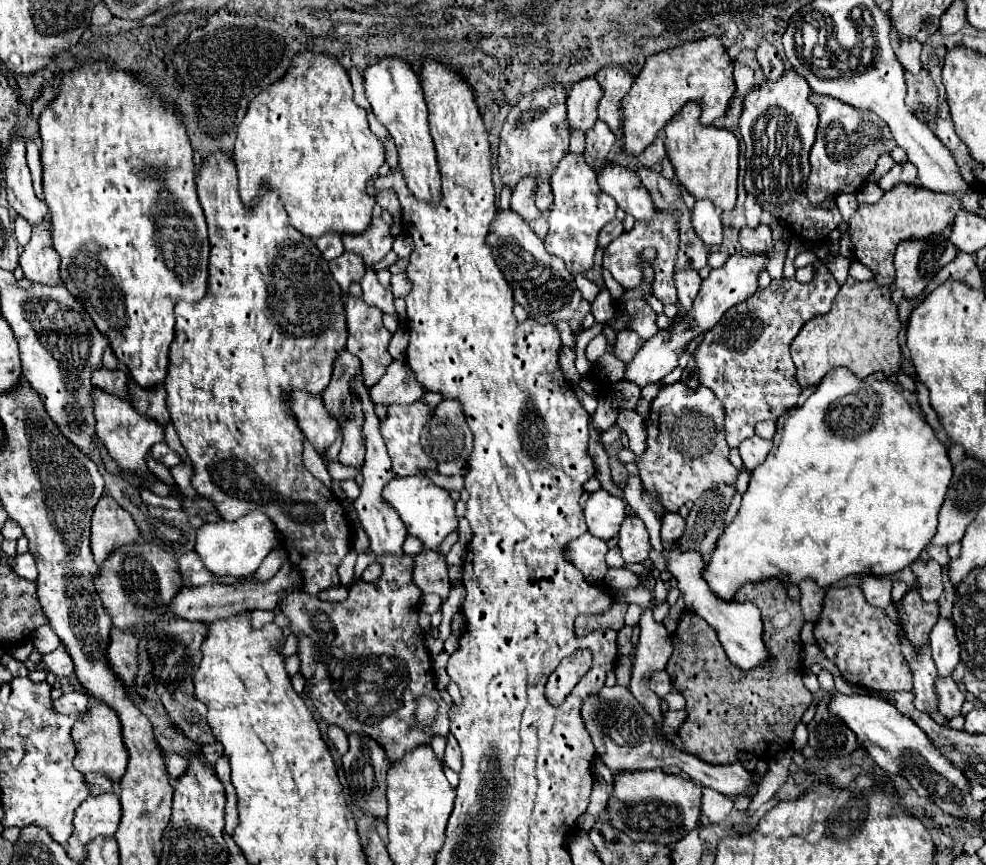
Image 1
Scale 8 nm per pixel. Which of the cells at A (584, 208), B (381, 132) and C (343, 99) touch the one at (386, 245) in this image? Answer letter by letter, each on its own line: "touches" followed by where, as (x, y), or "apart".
A: apart
B: apart
C: touches (359, 234)

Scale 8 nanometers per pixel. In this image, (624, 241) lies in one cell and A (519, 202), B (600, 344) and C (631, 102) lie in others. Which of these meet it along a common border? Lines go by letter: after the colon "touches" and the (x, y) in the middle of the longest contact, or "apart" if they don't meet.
A: apart
B: apart
C: apart

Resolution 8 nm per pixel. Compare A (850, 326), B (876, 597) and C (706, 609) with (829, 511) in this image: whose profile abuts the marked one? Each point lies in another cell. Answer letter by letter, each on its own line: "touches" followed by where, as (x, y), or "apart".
A: touches (854, 374)
B: touches (877, 575)
C: touches (710, 587)

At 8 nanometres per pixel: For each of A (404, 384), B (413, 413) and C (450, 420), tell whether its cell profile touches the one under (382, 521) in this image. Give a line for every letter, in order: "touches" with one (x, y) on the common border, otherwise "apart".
A: touches (370, 398)
B: touches (386, 449)
C: apart

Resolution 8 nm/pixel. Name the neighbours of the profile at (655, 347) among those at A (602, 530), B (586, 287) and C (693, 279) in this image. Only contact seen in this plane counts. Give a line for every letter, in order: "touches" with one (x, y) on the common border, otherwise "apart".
A: apart
B: apart
C: touches (694, 297)

